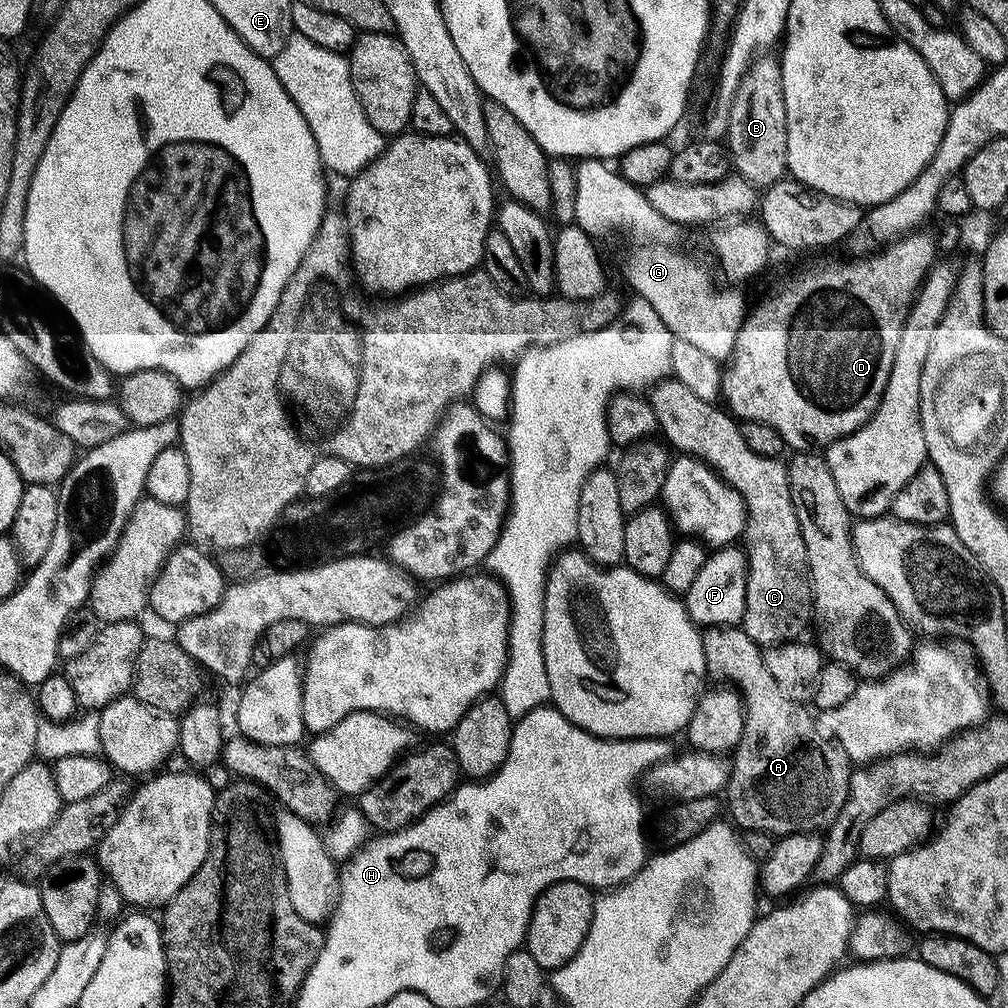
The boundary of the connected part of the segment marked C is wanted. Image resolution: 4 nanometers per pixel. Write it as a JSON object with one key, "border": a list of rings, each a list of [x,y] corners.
{"border":[[[665,378],[652,385],[646,399],[654,410],[663,439],[673,449],[676,447],[677,453],[703,460],[744,499],[748,512],[742,537],[744,555],[748,558],[744,633],[761,646],[787,644],[803,637],[800,635],[808,619],[811,621],[814,616],[812,582],[808,578],[806,542],[802,542],[794,514],[785,461],[754,454],[754,450],[746,446],[746,438],[742,438],[740,424],[723,407],[698,398],[694,390],[682,386],[675,378]]]}

